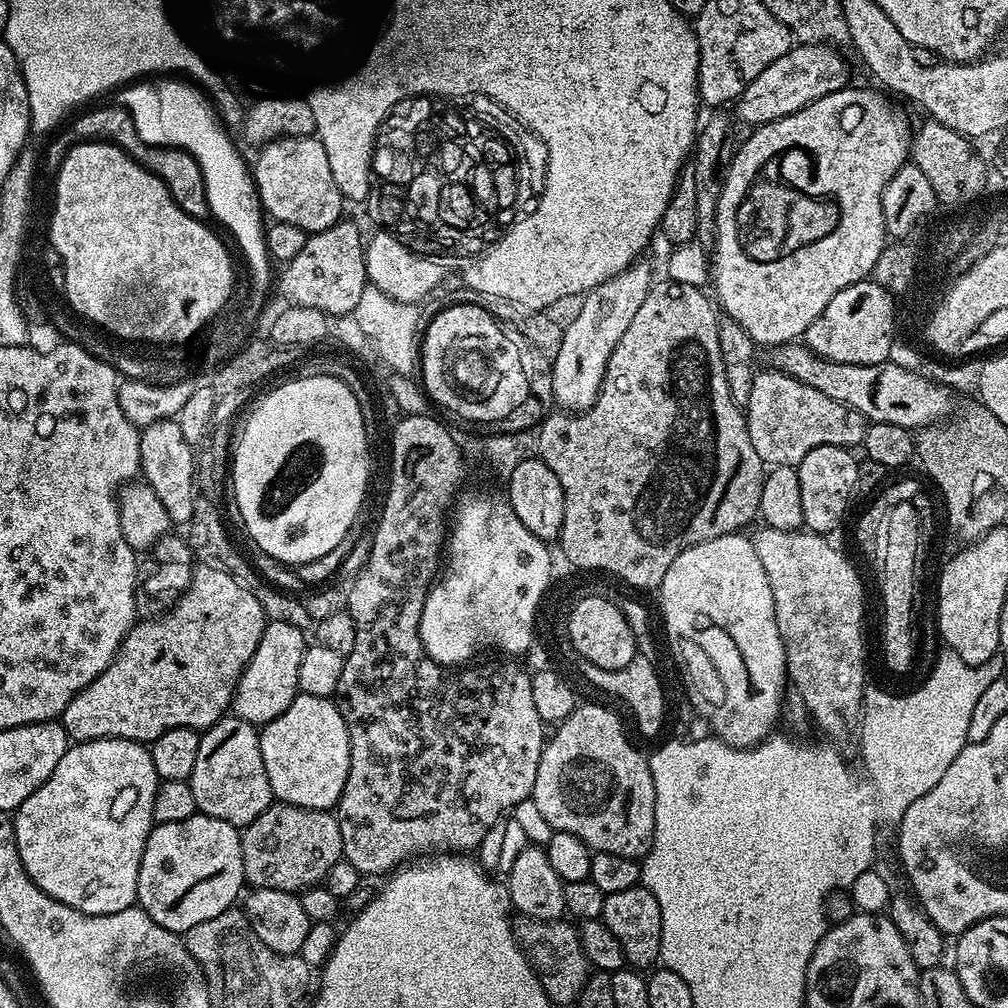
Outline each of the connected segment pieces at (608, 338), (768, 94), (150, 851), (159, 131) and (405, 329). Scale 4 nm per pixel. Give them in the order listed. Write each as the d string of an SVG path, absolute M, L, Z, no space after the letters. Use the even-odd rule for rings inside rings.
M637 262L583 297L584 305L578 318L562 330L564 337L556 348L556 356L551 357L554 382L552 399L561 409L579 414L596 401L610 354L614 354L614 346L622 342L622 334L626 334L630 322L634 322L634 314L638 314L653 287L651 270L644 262Z
M797 43L782 58L770 62L750 86L735 101L734 112L751 126L769 124L778 118L786 118L802 110L810 102L822 98L840 88L849 87L848 64L839 56L835 47L826 44Z
M203 814L182 822L156 824L138 870L139 907L158 926L177 934L190 931L198 922L206 922L206 918L218 918L241 899L240 887L246 884L240 833L241 829L230 822Z
M180 78L157 80L160 80L157 84L136 82L121 87L118 92L120 107L132 115L134 130L138 130L142 142L155 144L157 148L180 148L192 155L198 175L204 179L206 207L211 210L215 223L234 234L236 248L244 255L246 268L256 268L256 288L260 288L260 292L270 292L274 284L274 264L264 241L266 220L262 215L260 196L256 192L256 181L249 165L248 168L244 165L239 150L228 137L231 135L214 115L209 101L205 97L204 101L191 83Z
M371 286L362 290L354 313L354 323L362 328L362 334L371 344L371 351L380 355L380 360L389 368L389 373L398 376L412 376L417 371L422 347L421 309L414 304L398 302L390 294Z

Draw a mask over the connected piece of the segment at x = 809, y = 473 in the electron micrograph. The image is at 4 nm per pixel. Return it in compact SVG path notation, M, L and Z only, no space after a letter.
M818 446L818 450L810 450L802 462L795 465L799 489L802 494L803 527L810 532L832 534L844 520L844 511L848 508L848 499L856 488L856 479L860 476L860 468L856 465L853 453L847 448L838 446Z

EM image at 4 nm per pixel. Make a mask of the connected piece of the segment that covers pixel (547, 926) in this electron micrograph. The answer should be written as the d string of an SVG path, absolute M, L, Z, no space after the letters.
M521 915L515 921L514 931L517 944L524 949L529 962L536 969L536 974L553 1005L575 1005L582 986L586 986L590 975L590 963L588 956L584 953L577 925L564 918L534 920Z

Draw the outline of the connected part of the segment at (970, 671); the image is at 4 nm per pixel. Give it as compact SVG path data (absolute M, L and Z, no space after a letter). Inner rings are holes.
M947 650L941 652L936 660L936 669L917 692L912 692L909 696L891 696L888 692L879 692L878 689L869 687L864 694L864 711L858 729L858 744L860 740L864 747L864 764L868 767L877 790L889 792L896 800L921 796L938 786L942 774L946 774L946 769L950 767L950 762L954 762L964 745L969 743L968 712L974 710L974 705L978 703L978 694L982 694L982 690L986 690L986 686L990 686L990 682L994 682L1006 668L1000 654L990 657L984 664L973 666L962 662L958 654Z

